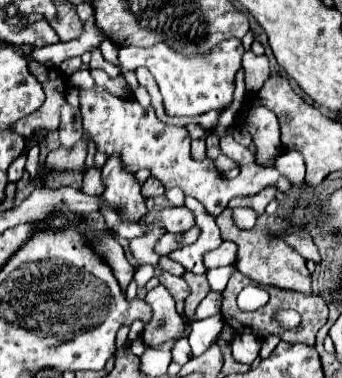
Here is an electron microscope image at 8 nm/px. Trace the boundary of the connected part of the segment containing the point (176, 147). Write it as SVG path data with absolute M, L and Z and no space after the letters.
M98 85L88 91L80 89L78 97L80 97L84 129L90 133L98 151L106 151L108 155L120 153L122 163L128 171L138 171L142 167L148 167L152 175L158 181L162 181L166 189L180 187L184 195L190 195L196 201L200 201L212 217L218 217L228 207L228 201L236 195L256 195L268 185L276 185L282 193L290 189L290 181L282 173L278 173L276 169L258 167L256 163L240 167L240 175L236 179L224 179L212 159L204 159L204 161L192 159L190 133L186 127L174 127L166 123L162 125L154 109L140 107L136 99L116 97Z

